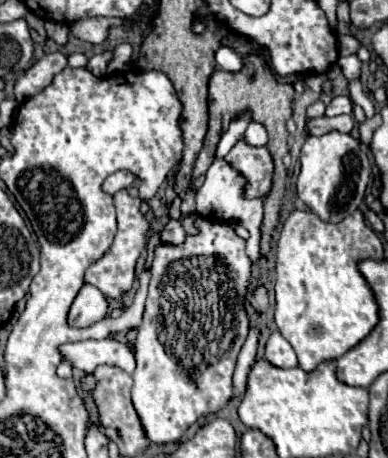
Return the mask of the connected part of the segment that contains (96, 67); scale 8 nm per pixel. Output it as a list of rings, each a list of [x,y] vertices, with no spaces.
[[[102,52],[102,54],[92,56],[92,58],[88,60],[88,64],[86,64],[86,70],[92,72],[94,76],[102,78],[102,76],[106,74],[106,66],[108,66],[108,60],[110,60],[110,58],[112,58],[112,52]]]

